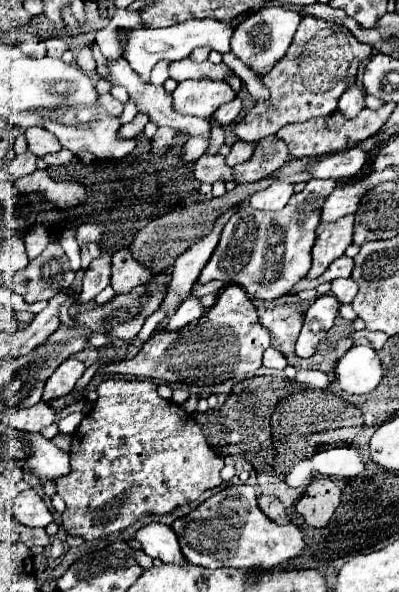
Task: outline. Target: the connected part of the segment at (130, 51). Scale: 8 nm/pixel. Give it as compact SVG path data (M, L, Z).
M189 20L189 22L177 24L177 26L155 28L155 30L151 30L151 28L129 30L127 42L125 42L125 60L141 76L141 80L145 84L149 84L149 74L159 60L167 60L167 62L183 60L199 46L209 46L209 48L217 50L219 54L227 54L229 52L229 38L231 38L233 30L235 28L231 22L227 24L227 22L213 22L213 20Z

